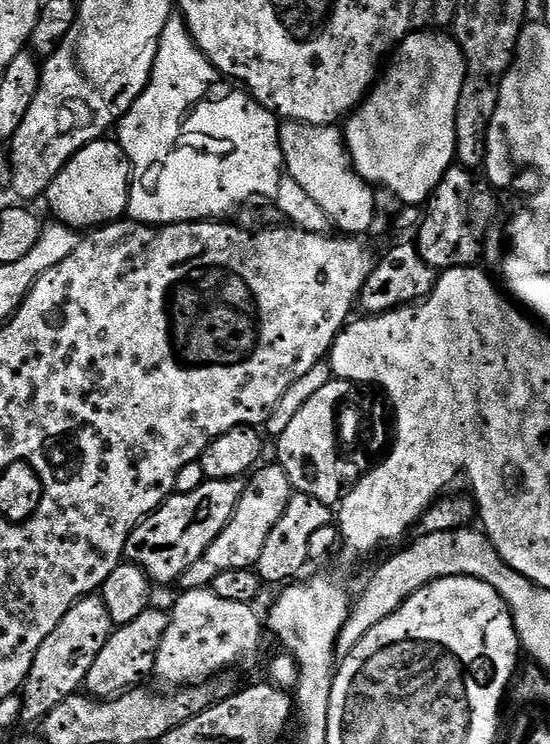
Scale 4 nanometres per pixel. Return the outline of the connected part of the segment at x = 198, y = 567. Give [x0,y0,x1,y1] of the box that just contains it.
[178,472,282,589]

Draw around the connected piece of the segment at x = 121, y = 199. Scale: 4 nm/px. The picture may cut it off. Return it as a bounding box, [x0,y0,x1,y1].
[46,140,130,230]

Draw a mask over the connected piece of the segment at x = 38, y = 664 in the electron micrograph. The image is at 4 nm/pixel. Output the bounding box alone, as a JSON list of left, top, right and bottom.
[19,595,112,725]

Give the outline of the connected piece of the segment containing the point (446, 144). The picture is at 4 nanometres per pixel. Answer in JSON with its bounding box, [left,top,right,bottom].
[342,30,468,206]

